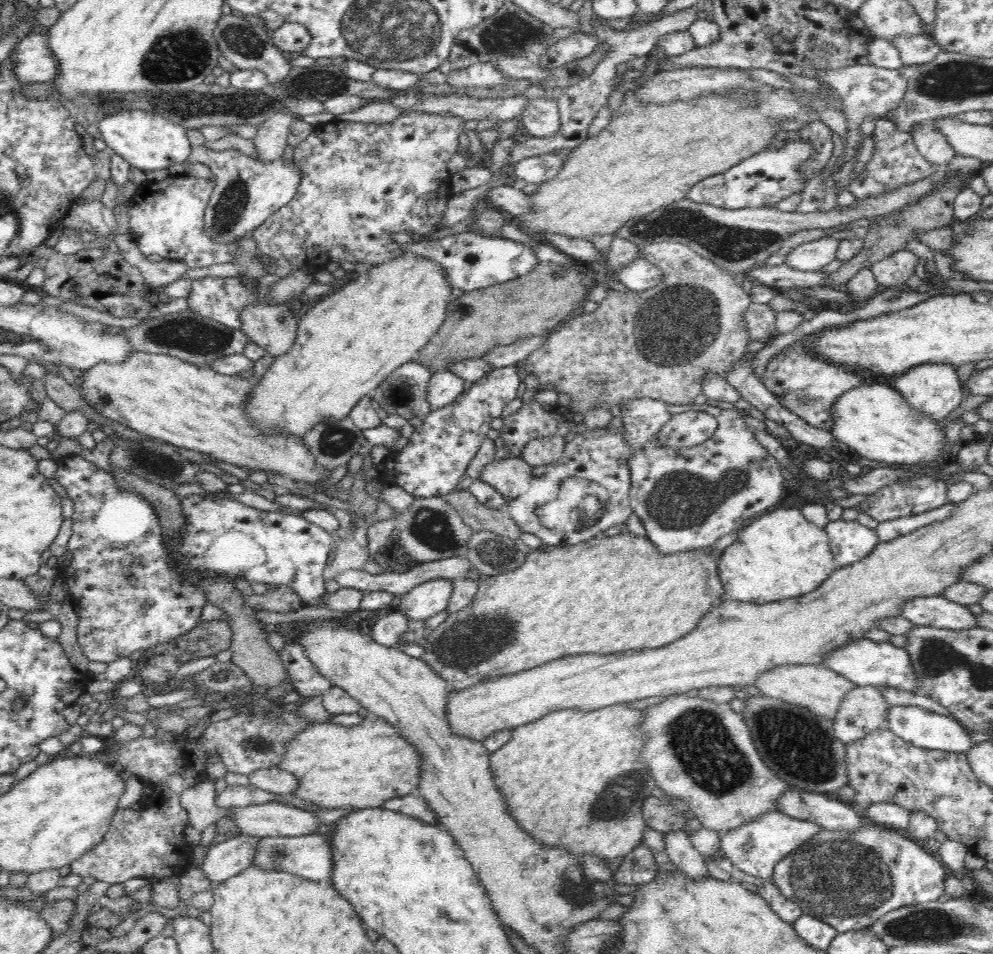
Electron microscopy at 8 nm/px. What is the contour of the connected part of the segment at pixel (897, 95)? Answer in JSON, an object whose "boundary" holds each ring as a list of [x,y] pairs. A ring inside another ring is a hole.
{"boundary":[[[856,64],[856,66],[846,66],[838,70],[821,70],[812,68],[814,78],[820,82],[827,83],[838,92],[839,98],[843,101],[843,114],[847,122],[847,135],[845,141],[845,155],[843,162],[850,162],[856,156],[856,148],[862,144],[863,136],[857,132],[864,120],[869,120],[872,116],[886,116],[890,110],[898,108],[902,102],[908,79],[898,71],[898,69],[882,68],[876,65]]]}

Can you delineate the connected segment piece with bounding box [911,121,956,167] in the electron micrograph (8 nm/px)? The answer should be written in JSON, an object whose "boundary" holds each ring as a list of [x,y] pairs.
{"boundary":[[[924,121],[922,126],[911,133],[919,153],[928,162],[943,167],[956,156],[946,135],[934,127],[934,121]]]}

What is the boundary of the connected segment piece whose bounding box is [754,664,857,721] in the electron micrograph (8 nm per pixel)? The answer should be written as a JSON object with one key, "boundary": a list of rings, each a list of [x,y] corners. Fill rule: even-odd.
{"boundary":[[[784,664],[784,666],[762,673],[754,686],[762,692],[762,696],[806,708],[817,716],[834,721],[837,711],[846,699],[847,694],[845,693],[857,685],[826,668],[824,664]]]}

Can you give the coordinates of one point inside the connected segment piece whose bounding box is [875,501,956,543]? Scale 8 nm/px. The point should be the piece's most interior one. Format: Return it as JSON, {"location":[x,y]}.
{"location":[888,530]}

